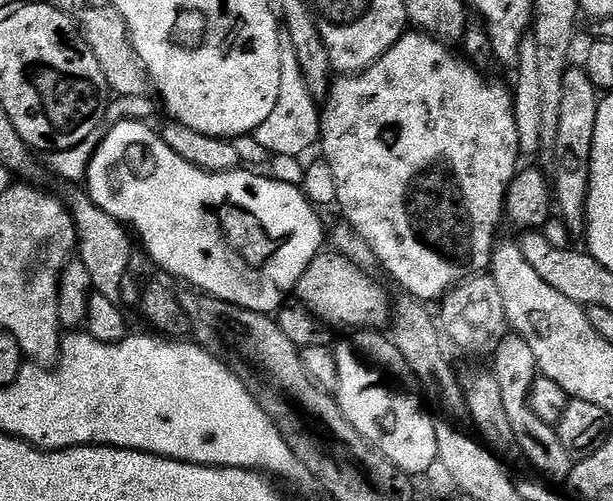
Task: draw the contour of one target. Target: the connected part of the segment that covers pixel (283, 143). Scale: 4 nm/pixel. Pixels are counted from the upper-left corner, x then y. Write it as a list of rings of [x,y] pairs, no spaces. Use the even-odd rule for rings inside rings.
[[[289,50],[284,51],[280,75],[281,85],[280,93],[277,94],[277,103],[273,106],[269,117],[265,118],[265,122],[253,133],[253,140],[256,140],[267,152],[283,158],[295,158],[318,145],[319,130],[322,124],[321,110],[315,96],[309,92],[296,56]]]

